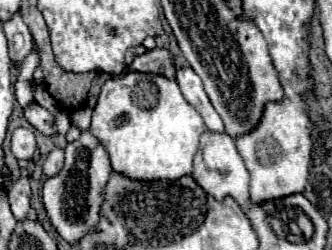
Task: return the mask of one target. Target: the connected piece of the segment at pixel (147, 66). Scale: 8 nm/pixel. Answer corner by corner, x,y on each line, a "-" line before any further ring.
152,49
152,51
146,51
144,55
136,57
132,63
132,71
156,73
156,75
164,75
168,79
176,79
174,59
166,49

